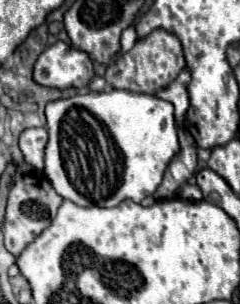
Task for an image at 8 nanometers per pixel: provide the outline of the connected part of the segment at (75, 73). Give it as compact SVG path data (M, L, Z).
M57 41L39 55L33 73L37 83L57 89L87 87L93 75L93 63L89 55L63 41Z

